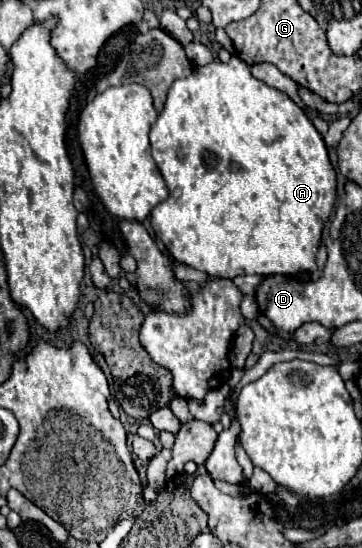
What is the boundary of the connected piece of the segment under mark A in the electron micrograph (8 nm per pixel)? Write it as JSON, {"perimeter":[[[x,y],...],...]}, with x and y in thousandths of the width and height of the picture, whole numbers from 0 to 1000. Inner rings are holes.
{"perimeter":[[[638,102],[638,109],[627,117],[594,109],[588,117],[544,120],[528,131],[528,139],[483,146],[483,153],[467,161],[450,204],[439,208],[434,223],[417,230],[417,270],[423,270],[423,288],[445,310],[445,321],[461,332],[467,365],[450,372],[434,372],[417,383],[412,400],[428,431],[450,445],[461,442],[456,449],[494,478],[506,478],[528,489],[544,489],[555,496],[572,496],[577,504],[633,507],[633,511],[671,504],[671,500],[809,504],[820,496],[876,493],[870,464],[876,464],[876,453],[887,442],[892,409],[909,401],[920,376],[925,376],[925,310],[909,296],[903,266],[898,266],[887,245],[859,226],[859,219],[843,212],[843,204],[787,168],[738,157],[727,146],[699,142],[688,120],[671,109],[660,109],[655,102]]]}

